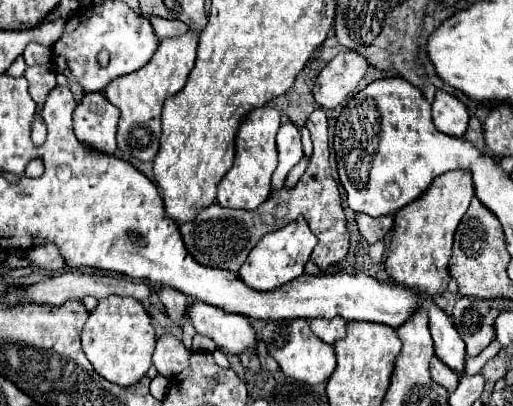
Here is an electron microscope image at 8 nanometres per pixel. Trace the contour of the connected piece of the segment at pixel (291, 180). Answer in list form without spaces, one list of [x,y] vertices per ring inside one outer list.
[[[303,158],[303,160],[301,160],[301,164],[299,164],[295,170],[291,170],[291,176],[287,176],[285,188],[293,188],[293,186],[299,182],[299,178],[305,174],[307,166],[309,166],[309,158]]]

